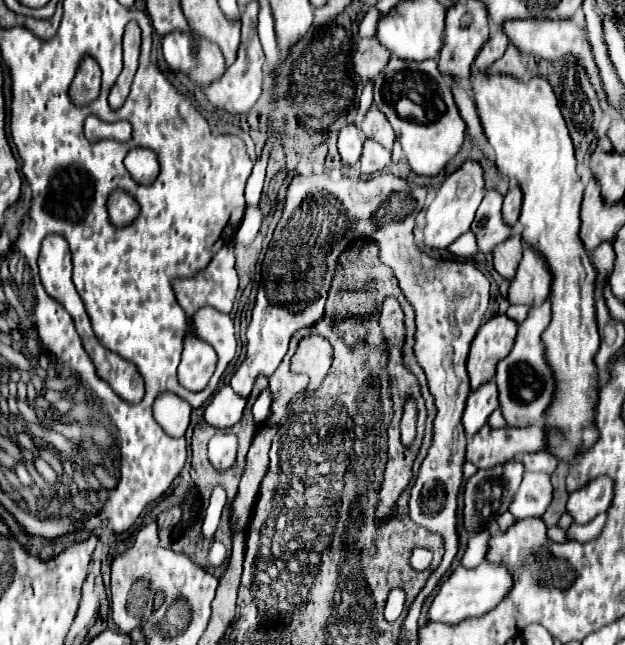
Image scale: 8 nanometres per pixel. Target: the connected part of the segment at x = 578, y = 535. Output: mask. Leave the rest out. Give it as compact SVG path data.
M601 513L601 515L597 515L591 523L587 523L587 525L577 525L577 523L573 523L567 531L565 531L565 537L567 539L577 539L577 541L591 541L591 539L595 539L599 533L601 533L601 529L603 529L603 525L605 525L605 513Z

